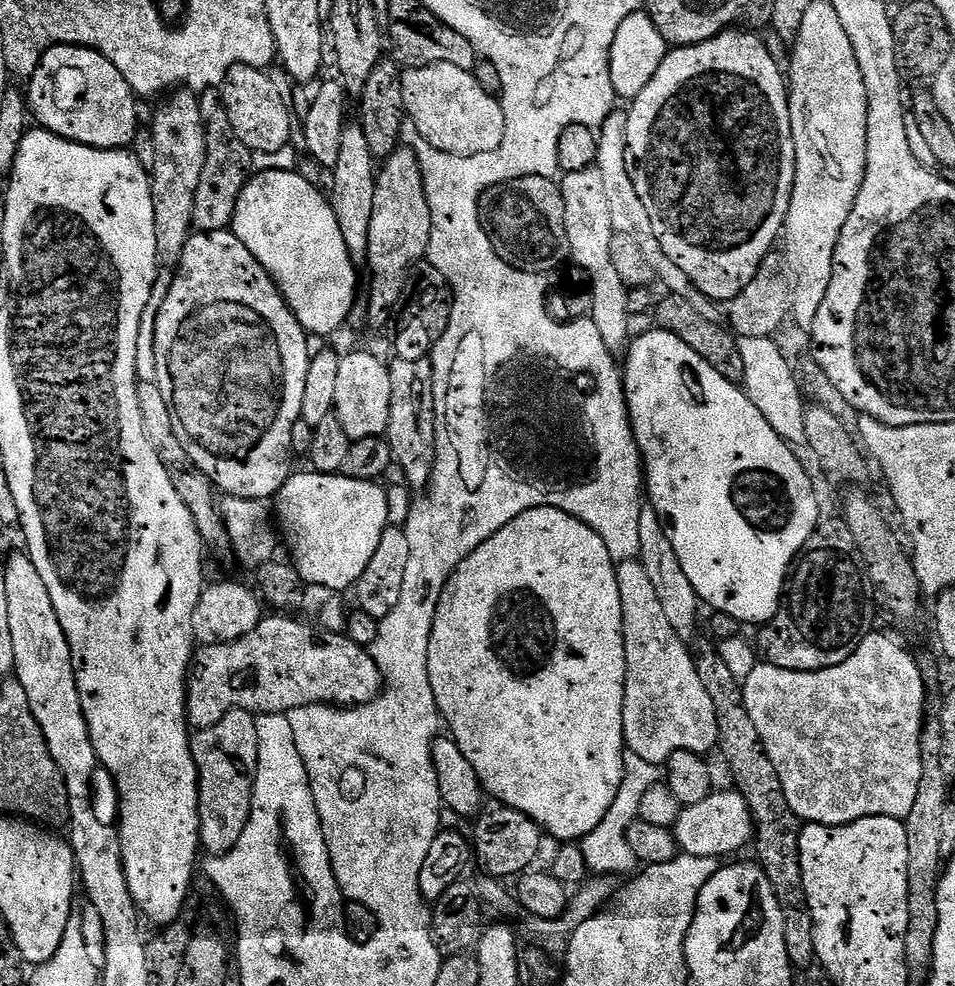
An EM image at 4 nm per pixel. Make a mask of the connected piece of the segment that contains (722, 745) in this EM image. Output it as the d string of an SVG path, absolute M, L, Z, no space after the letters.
M719 651L704 652L695 657L698 678L702 678L702 686L710 694L714 702L714 714L718 717L718 752L724 755L724 764L732 775L735 791L746 798L746 806L752 815L754 825L755 859L760 868L770 878L770 886L774 886L778 906L784 919L786 934L786 954L790 958L793 969L808 968L816 960L814 950L814 926L812 916L808 912L808 899L804 893L802 882L802 862L800 861L800 830L802 822L790 810L790 802L786 802L786 794L782 790L782 782L778 782L778 773L774 771L774 762L766 754L762 746L762 738L758 738L758 729L746 711L742 682L734 678L734 674L722 662Z

